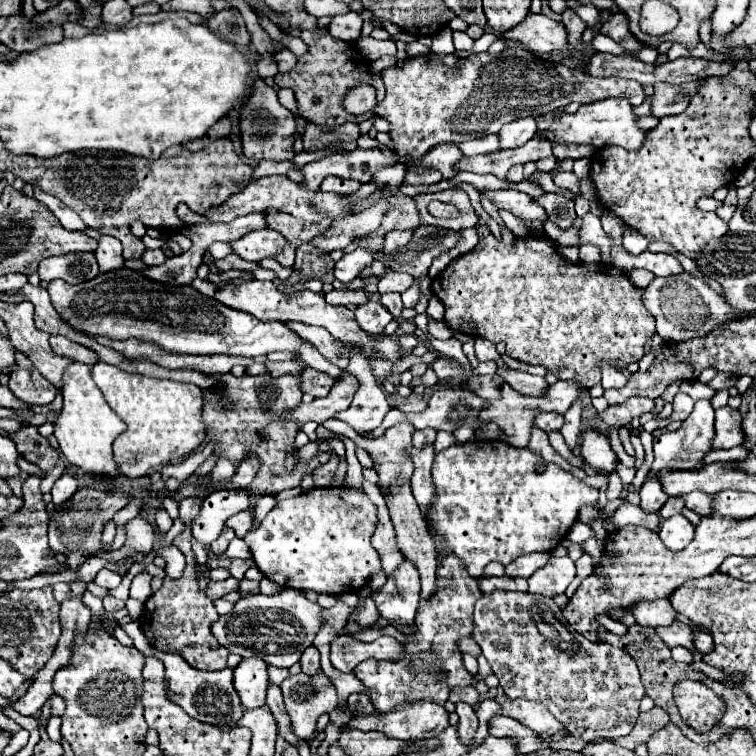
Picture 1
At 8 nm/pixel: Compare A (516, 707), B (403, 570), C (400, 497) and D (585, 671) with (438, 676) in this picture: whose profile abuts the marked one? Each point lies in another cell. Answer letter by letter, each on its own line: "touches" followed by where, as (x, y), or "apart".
A: apart
B: touches (416, 611)
C: touches (435, 581)
D: touches (472, 615)

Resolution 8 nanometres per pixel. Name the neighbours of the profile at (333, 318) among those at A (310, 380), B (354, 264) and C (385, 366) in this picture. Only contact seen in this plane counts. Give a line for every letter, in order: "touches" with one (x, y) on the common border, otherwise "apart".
A: apart
B: apart
C: touches (381, 357)

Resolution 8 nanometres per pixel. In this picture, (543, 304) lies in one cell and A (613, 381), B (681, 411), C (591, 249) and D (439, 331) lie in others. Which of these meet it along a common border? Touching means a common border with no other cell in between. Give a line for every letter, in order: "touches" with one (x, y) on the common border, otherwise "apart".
A: touches (601, 370)
B: apart
C: touches (590, 263)
D: touches (448, 325)

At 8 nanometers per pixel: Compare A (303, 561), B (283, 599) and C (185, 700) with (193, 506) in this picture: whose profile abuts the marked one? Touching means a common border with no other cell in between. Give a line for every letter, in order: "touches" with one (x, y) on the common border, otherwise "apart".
A: apart
B: touches (216, 637)
C: touches (175, 653)

